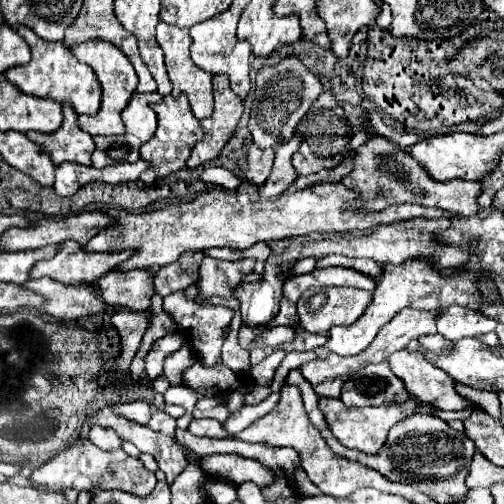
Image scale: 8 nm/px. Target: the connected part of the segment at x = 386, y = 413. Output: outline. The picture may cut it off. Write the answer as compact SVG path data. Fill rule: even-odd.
M320 398L318 408L324 414L328 428L332 430L332 434L338 438L338 442L342 446L352 448L352 450L360 450L360 452L366 452L366 454L376 454L386 444L388 430L394 424L408 418L410 414L414 414L414 410L418 408L418 402L414 398L408 398L400 406L384 404L384 406L376 406L376 408L346 408L338 398Z

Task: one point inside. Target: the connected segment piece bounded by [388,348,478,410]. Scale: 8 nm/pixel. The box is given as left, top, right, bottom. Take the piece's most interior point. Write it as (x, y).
(429, 384)

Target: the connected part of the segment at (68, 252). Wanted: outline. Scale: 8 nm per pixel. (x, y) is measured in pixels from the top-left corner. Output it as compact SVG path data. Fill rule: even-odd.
M64 242L60 254L52 260L38 262L32 268L32 278L50 276L62 282L96 282L106 272L126 262L134 250L124 252L86 252L78 242Z

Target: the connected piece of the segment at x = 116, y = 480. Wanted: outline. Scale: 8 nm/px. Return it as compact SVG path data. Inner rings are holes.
M76 438L76 442L50 458L44 466L36 468L30 480L40 490L124 490L136 496L148 496L156 486L156 476L150 472L138 458L128 456L122 448L118 450L100 450L88 438Z

